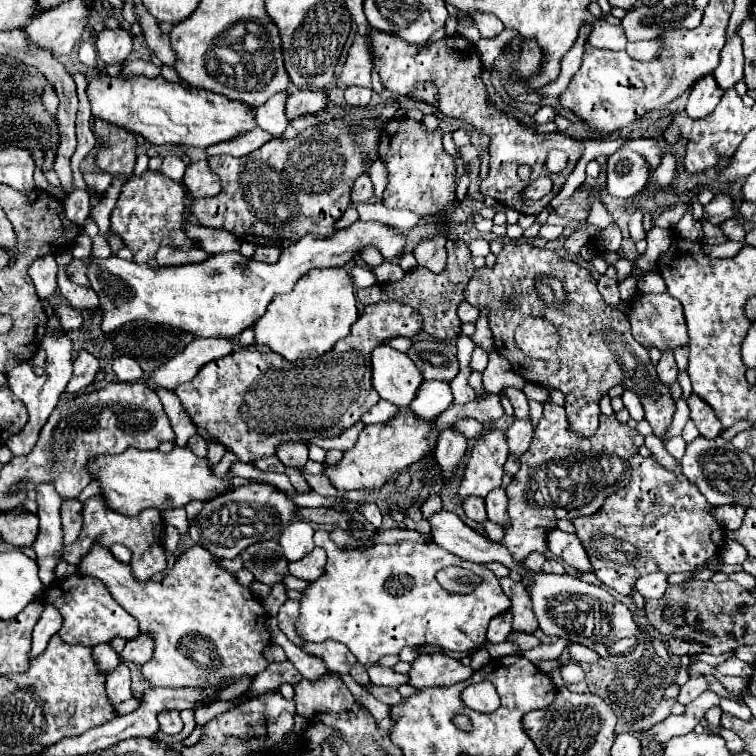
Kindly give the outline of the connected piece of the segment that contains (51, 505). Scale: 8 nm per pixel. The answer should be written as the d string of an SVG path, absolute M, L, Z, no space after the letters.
M42 484L36 488L38 492L38 520L40 530L32 550L36 552L36 562L40 568L40 578L44 588L54 582L54 568L62 558L62 526L60 526L60 504L62 498L56 494L54 486Z

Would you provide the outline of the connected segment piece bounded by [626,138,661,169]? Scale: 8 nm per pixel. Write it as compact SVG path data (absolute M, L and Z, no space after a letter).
M628 139L626 145L640 153L656 169L661 162L661 150L658 140L652 139Z

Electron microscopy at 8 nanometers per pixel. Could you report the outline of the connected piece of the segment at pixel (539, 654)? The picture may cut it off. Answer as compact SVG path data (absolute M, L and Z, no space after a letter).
M560 637L556 642L547 645L541 643L540 646L532 650L524 651L522 654L528 658L532 663L538 664L542 660L557 659L569 644L570 640L567 637Z

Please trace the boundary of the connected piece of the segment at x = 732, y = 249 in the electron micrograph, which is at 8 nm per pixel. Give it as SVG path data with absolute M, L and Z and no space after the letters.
M728 240L728 242L718 244L718 246L704 244L702 248L704 248L706 254L712 256L712 258L732 258L732 256L736 256L736 254L740 252L740 248L744 248L744 246L746 246L744 240L742 240L742 242L732 242L732 240Z

